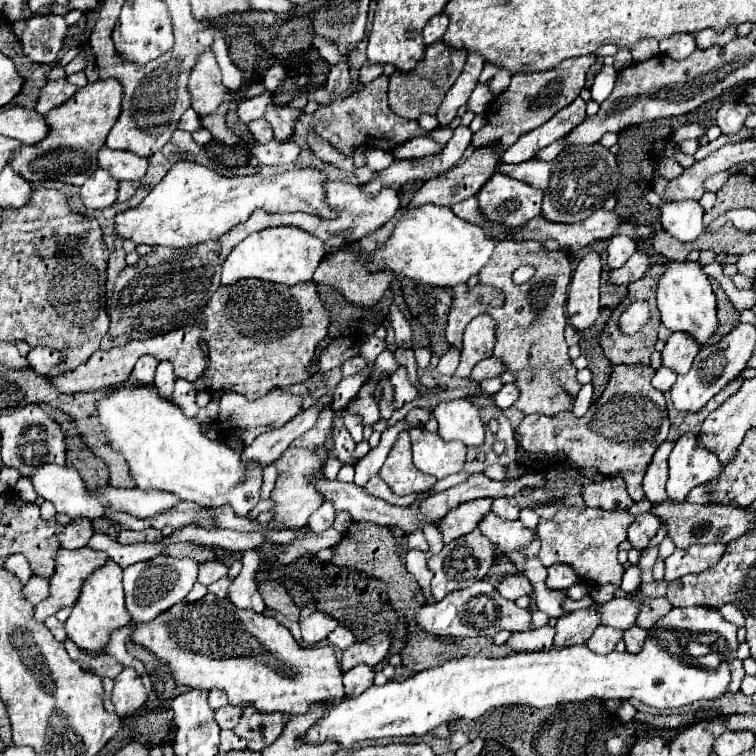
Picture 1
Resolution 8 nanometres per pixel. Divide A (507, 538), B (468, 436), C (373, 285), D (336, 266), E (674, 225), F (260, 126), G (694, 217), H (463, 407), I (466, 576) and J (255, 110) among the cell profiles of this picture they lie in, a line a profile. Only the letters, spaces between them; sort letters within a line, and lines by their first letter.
A
B H
C D
E G
F
I
J

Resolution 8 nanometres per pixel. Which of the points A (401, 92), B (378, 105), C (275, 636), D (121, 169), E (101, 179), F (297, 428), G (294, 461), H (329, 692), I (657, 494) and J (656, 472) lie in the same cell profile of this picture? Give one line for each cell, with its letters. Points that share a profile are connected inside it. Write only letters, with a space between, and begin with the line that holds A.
A
B
C H
D
E
F
G
I J

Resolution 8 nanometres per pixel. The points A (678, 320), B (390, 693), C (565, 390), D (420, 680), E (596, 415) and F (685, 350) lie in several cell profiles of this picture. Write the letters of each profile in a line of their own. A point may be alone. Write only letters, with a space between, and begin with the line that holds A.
A
B D
C
E
F

